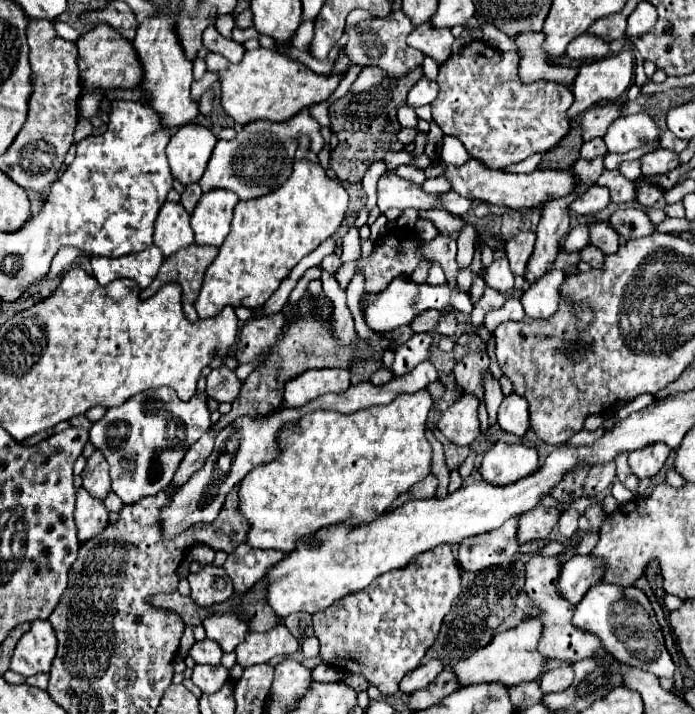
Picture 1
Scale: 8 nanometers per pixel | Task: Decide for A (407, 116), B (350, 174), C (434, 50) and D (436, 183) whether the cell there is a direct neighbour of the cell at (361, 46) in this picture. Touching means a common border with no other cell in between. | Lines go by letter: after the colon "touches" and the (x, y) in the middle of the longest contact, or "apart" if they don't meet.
A: apart
B: touches (405, 74)
C: touches (412, 46)
D: apart

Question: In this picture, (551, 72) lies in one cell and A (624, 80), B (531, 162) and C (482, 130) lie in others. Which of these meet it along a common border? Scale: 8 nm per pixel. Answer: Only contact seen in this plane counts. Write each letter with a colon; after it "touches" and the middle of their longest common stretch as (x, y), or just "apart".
A: touches (574, 78)
B: apart
C: touches (538, 79)

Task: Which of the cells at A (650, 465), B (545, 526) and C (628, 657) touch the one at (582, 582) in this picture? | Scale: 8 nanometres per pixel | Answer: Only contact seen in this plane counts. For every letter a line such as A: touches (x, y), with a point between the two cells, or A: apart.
A: apart
B: apart
C: touches (585, 592)

